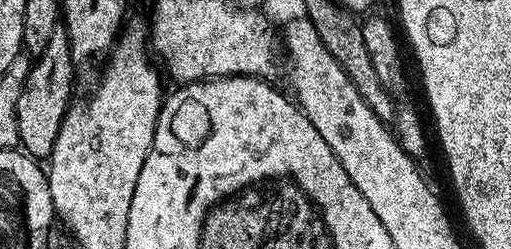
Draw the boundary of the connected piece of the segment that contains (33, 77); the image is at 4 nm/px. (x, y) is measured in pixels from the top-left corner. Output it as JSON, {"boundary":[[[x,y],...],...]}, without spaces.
{"boundary":[[[63,23],[56,24],[50,43],[47,44],[46,50],[42,50],[40,56],[35,57],[21,93],[18,95],[16,116],[20,135],[19,147],[27,155],[33,158],[51,157],[52,147],[58,138],[58,130],[73,99],[72,75],[76,71],[78,68],[72,58],[68,32],[64,29]]]}

